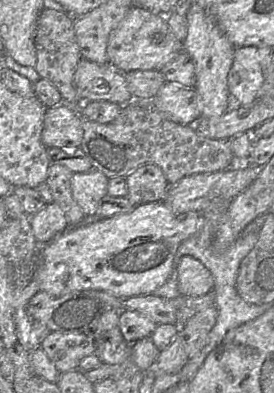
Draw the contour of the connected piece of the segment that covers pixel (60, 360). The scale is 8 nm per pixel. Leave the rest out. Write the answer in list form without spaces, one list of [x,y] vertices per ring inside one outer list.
[[[51,331],[40,346],[60,374],[78,369],[80,361],[96,351],[93,337],[83,333]]]

